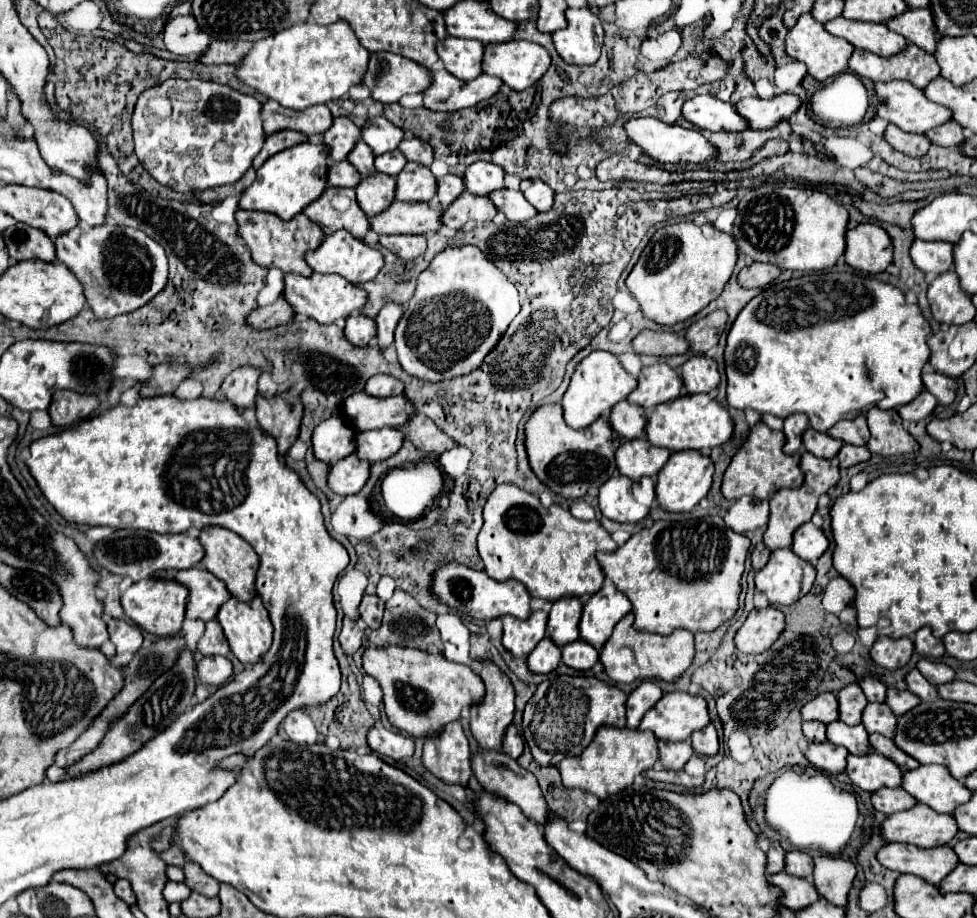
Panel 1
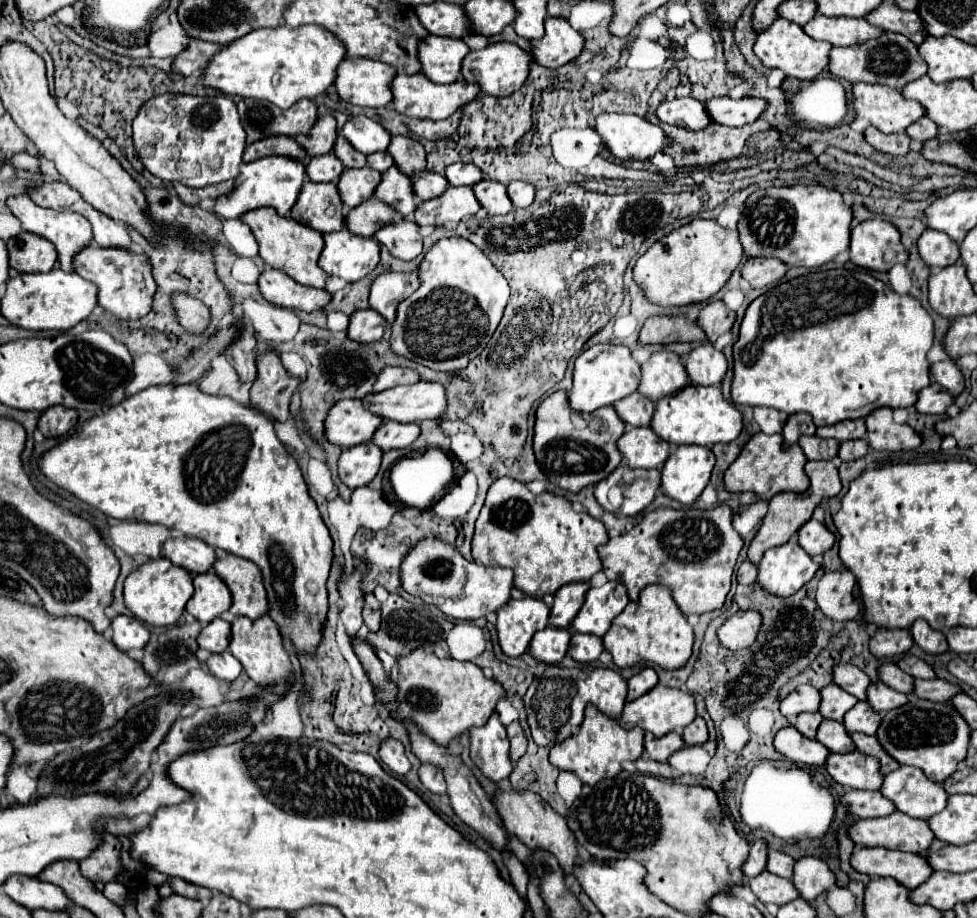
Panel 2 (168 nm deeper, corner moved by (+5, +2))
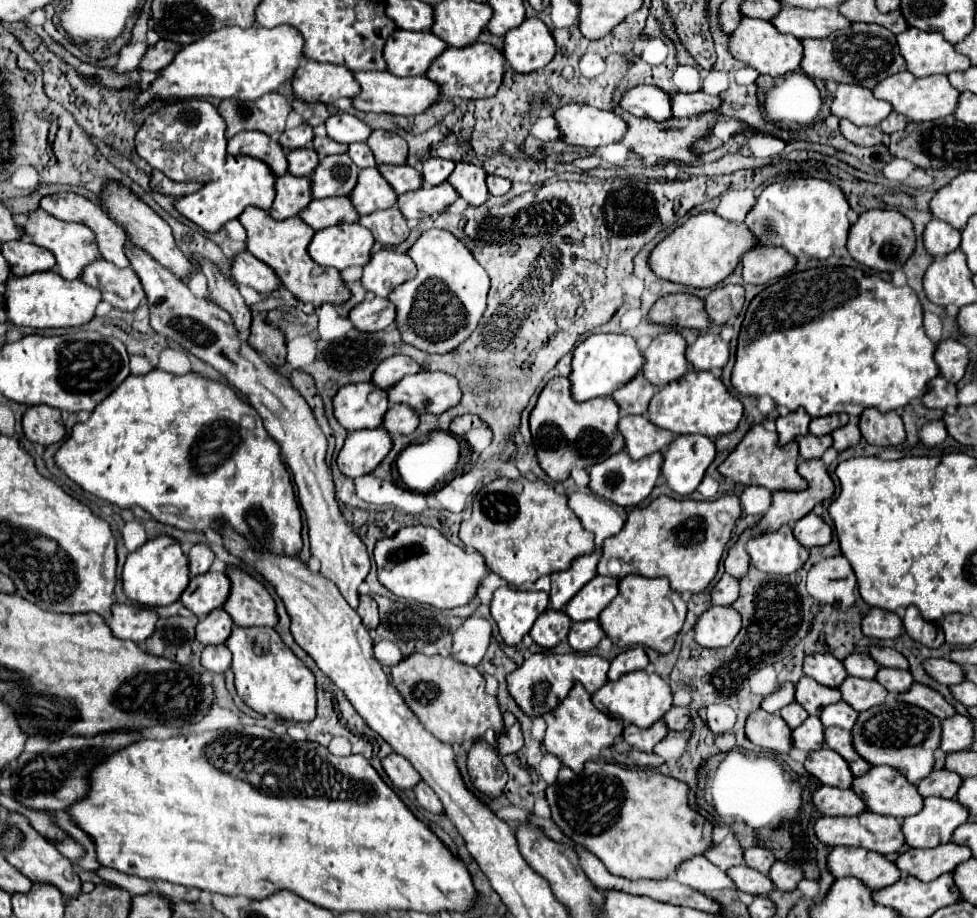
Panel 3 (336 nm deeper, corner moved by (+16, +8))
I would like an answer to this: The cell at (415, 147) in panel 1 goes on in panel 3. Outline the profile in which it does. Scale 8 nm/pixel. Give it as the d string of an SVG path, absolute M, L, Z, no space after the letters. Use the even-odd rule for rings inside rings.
M374 130L368 138L368 146L380 164L406 164L408 144L402 136L386 130Z

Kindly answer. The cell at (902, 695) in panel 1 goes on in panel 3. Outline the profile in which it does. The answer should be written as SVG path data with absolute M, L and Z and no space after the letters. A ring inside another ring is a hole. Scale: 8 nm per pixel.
M846 678L838 690L842 692L842 700L850 704L856 712L864 712L876 704L884 704L888 690L880 686L876 680L864 680L864 678Z

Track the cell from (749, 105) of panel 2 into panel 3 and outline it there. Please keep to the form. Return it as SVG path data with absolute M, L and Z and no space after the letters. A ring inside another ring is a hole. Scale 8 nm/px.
M702 90L700 92L692 92L692 94L682 94L676 92L670 96L670 106L672 106L672 116L694 116L694 114L702 114L708 110L716 110L720 106L720 98L718 96L708 96Z

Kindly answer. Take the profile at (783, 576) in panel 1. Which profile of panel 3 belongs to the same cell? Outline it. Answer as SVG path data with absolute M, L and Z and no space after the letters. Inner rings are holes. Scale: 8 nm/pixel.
M782 526L776 532L754 534L746 550L756 568L782 576L792 574L794 568L802 568L808 560L808 548L794 538L790 526Z

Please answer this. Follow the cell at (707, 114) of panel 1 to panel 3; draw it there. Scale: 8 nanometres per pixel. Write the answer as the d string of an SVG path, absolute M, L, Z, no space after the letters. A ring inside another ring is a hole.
M640 84L640 86L626 90L622 94L620 106L634 116L644 116L652 120L672 118L672 112L668 108L668 94L656 86Z

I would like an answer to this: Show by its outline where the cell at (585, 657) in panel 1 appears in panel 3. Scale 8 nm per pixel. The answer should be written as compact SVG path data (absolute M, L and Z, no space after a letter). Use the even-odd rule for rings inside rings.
M584 620L584 624L572 622L568 642L576 652L590 652L604 638L604 630L598 620Z

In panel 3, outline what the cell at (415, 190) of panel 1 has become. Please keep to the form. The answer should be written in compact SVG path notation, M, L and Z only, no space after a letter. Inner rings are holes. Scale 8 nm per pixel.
M376 168L360 170L358 184L348 194L352 206L356 208L358 216L366 216L376 210L384 210L396 204L396 194L392 192L390 184L376 172Z

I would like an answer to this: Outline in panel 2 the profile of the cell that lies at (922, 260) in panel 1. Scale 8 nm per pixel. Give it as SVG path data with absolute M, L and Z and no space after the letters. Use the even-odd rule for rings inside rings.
M925 230L921 238L917 240L919 256L929 268L945 268L957 262L959 258L959 246L947 238L943 232Z

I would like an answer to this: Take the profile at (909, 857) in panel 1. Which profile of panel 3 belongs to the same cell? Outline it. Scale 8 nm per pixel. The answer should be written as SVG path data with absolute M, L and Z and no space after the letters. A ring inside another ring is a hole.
M832 848L826 858L826 864L834 878L854 876L870 890L886 888L900 878L900 870L894 862L888 862L884 856L862 848Z

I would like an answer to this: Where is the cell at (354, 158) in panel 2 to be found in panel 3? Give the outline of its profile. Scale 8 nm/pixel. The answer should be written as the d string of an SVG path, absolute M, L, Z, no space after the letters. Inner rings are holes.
M314 136L314 142L312 142L312 144L314 144L314 150L318 152L320 158L324 158L324 156L328 156L328 154L344 154L344 152L348 150L346 144L334 142L334 140L328 138L328 136L324 136L324 138Z

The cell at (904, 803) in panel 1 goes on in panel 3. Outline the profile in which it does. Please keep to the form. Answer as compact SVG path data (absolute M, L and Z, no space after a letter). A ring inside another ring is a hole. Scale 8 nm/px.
M820 786L812 794L812 802L822 816L856 816L864 812L860 798L850 788L840 790L840 788Z

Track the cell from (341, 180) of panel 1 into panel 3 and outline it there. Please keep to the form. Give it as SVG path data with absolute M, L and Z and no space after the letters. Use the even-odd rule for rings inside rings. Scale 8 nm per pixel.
M314 148L288 150L286 160L288 160L288 172L292 176L302 176L302 178L310 176L318 166L318 154L314 152Z

